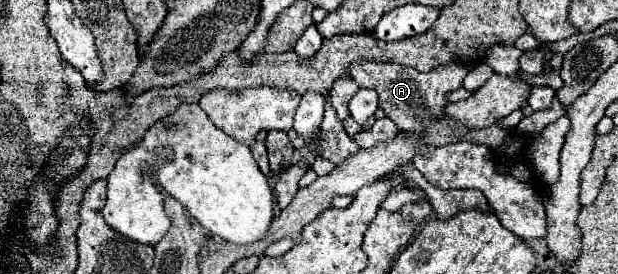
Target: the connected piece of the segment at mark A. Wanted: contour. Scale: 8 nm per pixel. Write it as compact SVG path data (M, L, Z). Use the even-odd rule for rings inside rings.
M357 63L351 65L349 73L357 83L357 87L367 87L377 91L379 107L399 127L399 131L411 131L411 129L423 131L425 127L445 119L443 109L447 105L447 95L463 85L463 77L469 73L469 69L465 65L463 67L439 65L427 73L421 73L413 67L405 67L397 63Z

